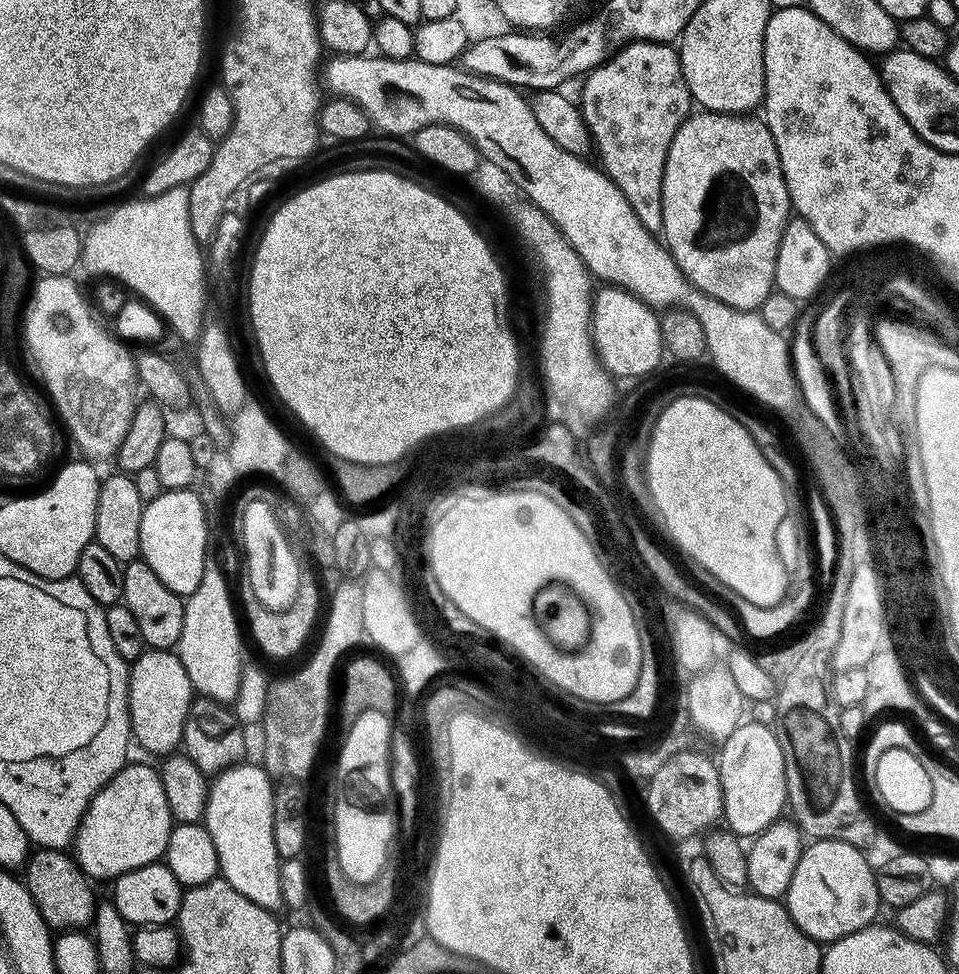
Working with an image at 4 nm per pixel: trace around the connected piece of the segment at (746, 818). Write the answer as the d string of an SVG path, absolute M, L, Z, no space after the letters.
M741 722L720 745L718 767L724 795L723 819L728 820L727 827L740 838L755 838L781 819L780 811L785 811L788 803L786 790L786 770L782 758L782 746L778 746L778 738L771 727L764 724L748 724Z

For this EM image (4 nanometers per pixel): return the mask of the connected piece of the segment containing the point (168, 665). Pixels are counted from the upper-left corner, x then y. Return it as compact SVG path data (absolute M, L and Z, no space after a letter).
M145 650L137 658L137 660L131 661L130 671L128 674L128 713L130 714L130 722L132 723L132 735L134 737L135 743L141 744L148 752L153 752L156 758L163 758L169 754L175 753L177 749L181 747L184 738L184 723L186 722L186 714L190 710L192 701L194 699L194 689L190 678L186 674L186 666L182 666L180 657L176 655L175 651L172 650Z

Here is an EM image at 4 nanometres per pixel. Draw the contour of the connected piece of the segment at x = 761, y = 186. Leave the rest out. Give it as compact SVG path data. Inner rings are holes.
M696 110L674 134L662 182L662 240L698 291L735 308L759 309L776 282L776 259L784 227L793 215L780 155L763 119L752 114Z

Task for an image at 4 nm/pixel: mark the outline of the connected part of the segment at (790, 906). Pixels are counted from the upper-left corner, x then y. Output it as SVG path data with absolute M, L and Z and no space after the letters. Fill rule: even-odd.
M812 840L803 849L792 881L786 893L786 907L795 922L811 940L831 942L841 940L858 930L869 927L877 919L876 911L882 908L876 889L876 874L868 857L857 845L841 840Z

